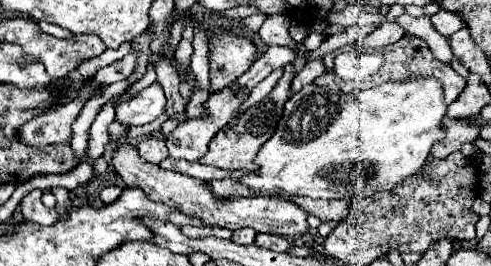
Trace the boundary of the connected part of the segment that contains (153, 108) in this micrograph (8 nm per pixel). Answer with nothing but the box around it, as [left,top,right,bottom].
[116,83,166,127]

